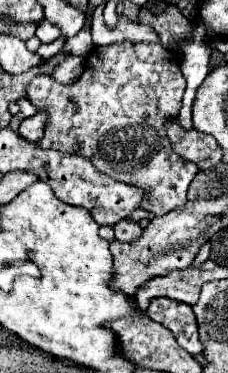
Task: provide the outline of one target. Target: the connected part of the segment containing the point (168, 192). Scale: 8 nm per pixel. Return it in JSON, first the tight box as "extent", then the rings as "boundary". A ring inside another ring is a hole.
{"extent":[26,40,198,216],"boundary":[[[124,40],[108,46],[96,46],[86,56],[84,72],[74,84],[64,86],[54,82],[46,74],[38,74],[26,86],[26,100],[38,112],[48,112],[44,138],[38,142],[40,146],[86,156],[100,172],[128,186],[142,188],[144,190],[142,208],[152,212],[154,216],[164,216],[176,206],[182,206],[186,202],[188,186],[198,172],[198,166],[194,162],[186,164],[186,160],[174,152],[166,136],[166,120],[178,116],[182,106],[178,96],[184,96],[184,90],[186,80],[170,50],[164,50],[164,46],[154,42]]]}

